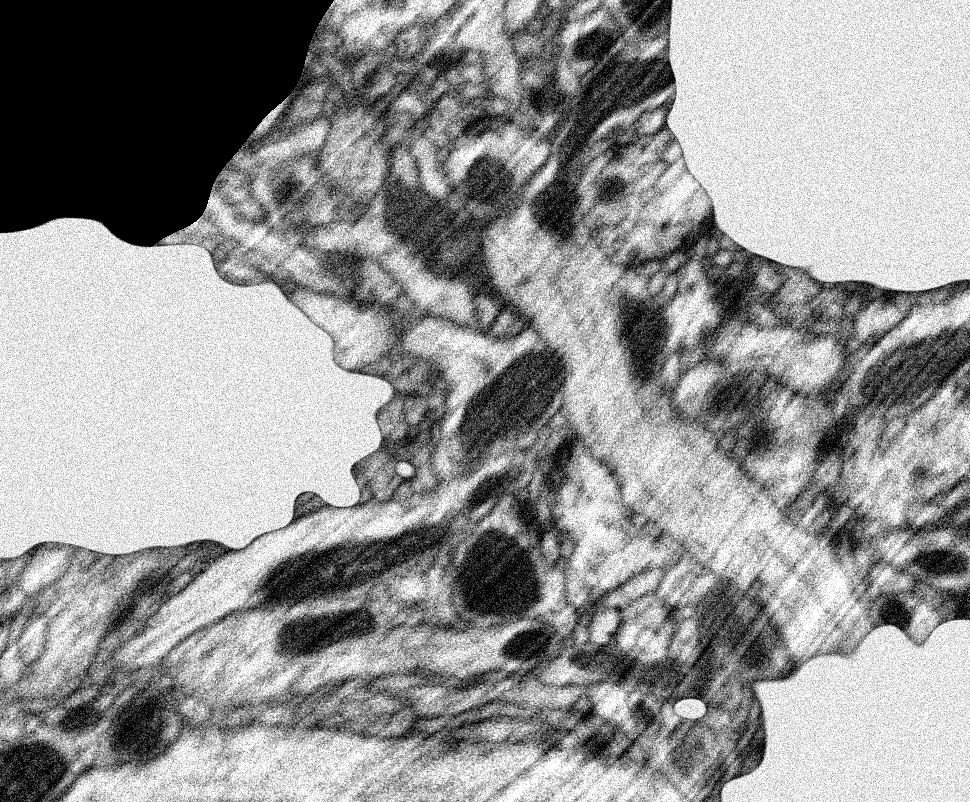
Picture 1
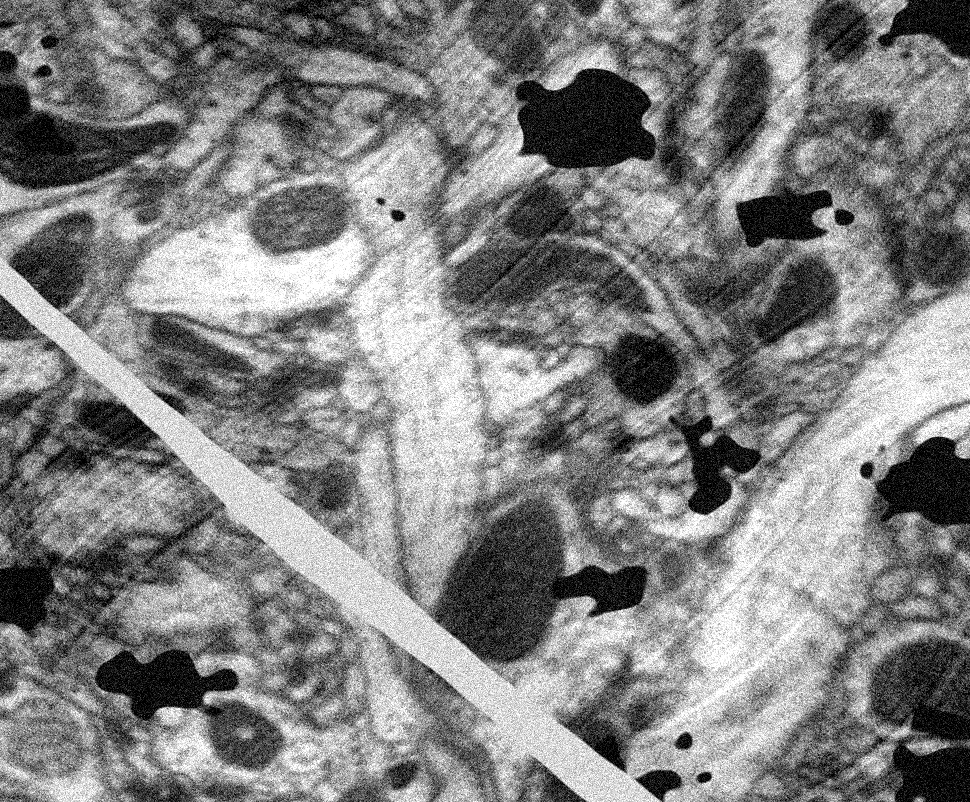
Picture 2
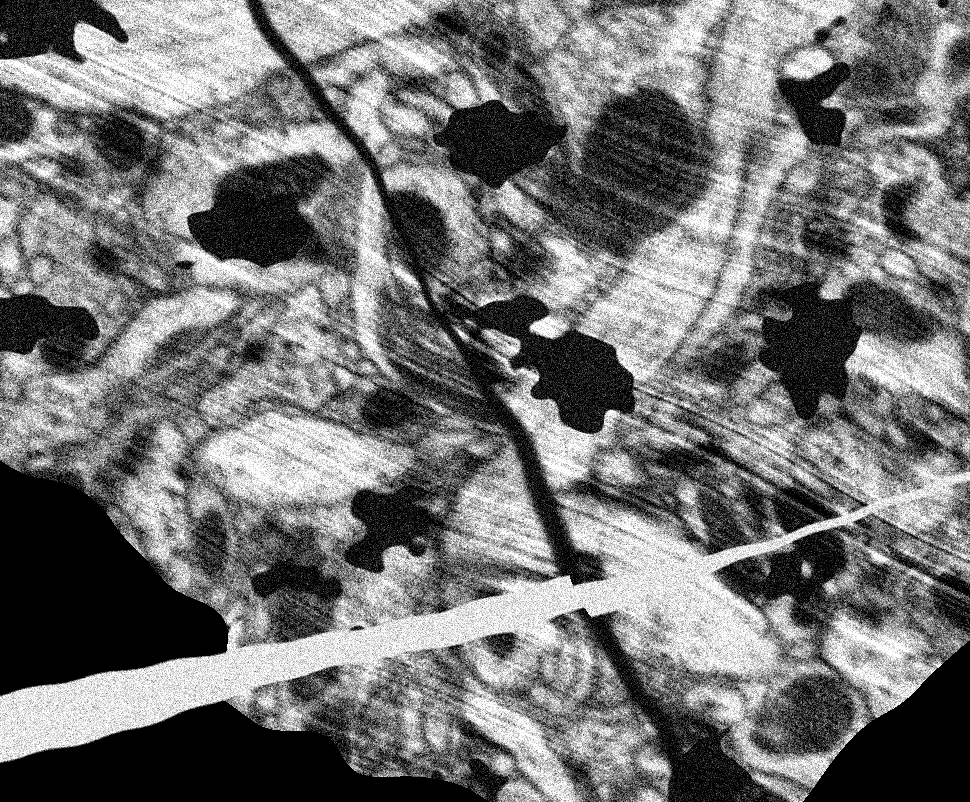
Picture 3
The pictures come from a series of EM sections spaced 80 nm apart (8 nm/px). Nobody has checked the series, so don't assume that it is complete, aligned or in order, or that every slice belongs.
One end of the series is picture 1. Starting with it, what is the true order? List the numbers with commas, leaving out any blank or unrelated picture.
1, 3, 2

